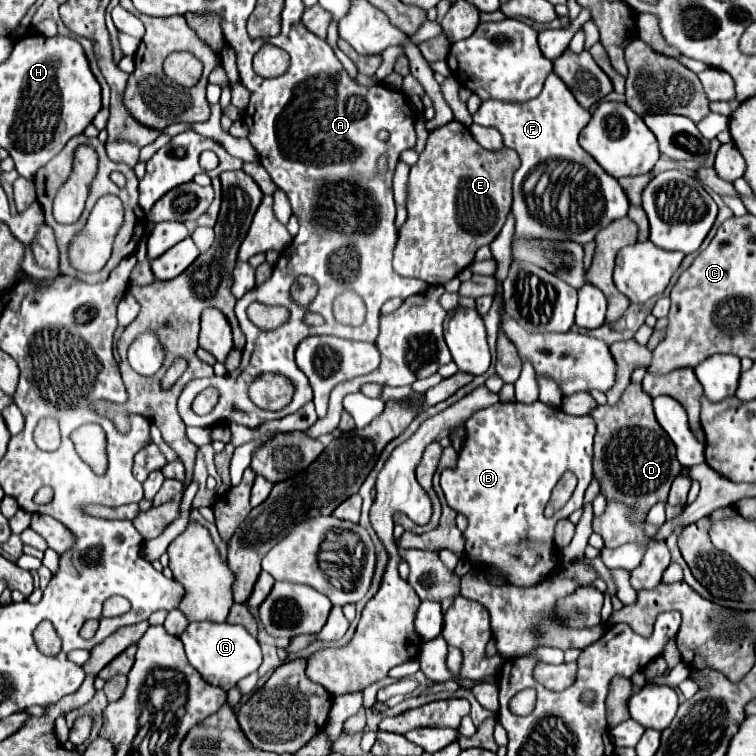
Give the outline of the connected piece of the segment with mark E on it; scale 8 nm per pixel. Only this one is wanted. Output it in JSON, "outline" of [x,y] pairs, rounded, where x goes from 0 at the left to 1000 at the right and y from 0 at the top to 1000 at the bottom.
{"outline":[[[597,160],[567,176],[565,192],[554,213],[544,221],[538,239],[538,292],[528,303],[520,353],[533,366],[549,366],[567,377],[589,377],[626,348],[628,332],[647,324],[663,306],[676,276],[676,237],[684,226],[687,208],[679,197],[663,200],[639,197],[620,171],[607,160]]]}

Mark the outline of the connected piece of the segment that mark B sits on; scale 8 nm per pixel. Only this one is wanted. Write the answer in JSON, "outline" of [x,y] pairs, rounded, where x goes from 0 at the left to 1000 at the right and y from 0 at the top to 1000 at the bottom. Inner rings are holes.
{"outline":[[[708,530],[702,536],[692,536],[692,533],[657,533],[657,536],[649,536],[647,541],[636,541],[634,546],[628,546],[618,560],[615,560],[615,567],[618,567],[618,583],[607,599],[607,610],[604,610],[604,620],[589,620],[583,626],[583,647],[591,657],[591,665],[597,673],[602,673],[604,679],[612,679],[618,687],[620,687],[620,697],[615,700],[612,710],[615,710],[615,734],[618,739],[626,739],[628,745],[639,745],[639,747],[649,747],[649,753],[657,753],[663,763],[668,763],[676,774],[687,774],[687,776],[702,776],[702,774],[710,774],[716,766],[721,766],[737,747],[737,729],[731,726],[731,700],[734,700],[734,692],[739,687],[750,687],[758,676],[769,673],[771,671],[771,655],[774,655],[774,647],[779,644],[779,639],[784,636],[784,620],[782,620],[782,607],[784,607],[784,575],[787,575],[787,562],[784,562],[784,552],[774,549],[774,552],[758,552],[758,549],[750,549],[745,541],[739,538],[724,538],[721,533],[716,530]],[[747,623],[758,623],[766,634],[763,639],[763,647],[758,652],[758,657],[737,676],[731,679],[729,684],[721,684],[721,668],[729,657],[729,647],[734,644],[734,639],[739,636],[739,631],[747,626]]]}

